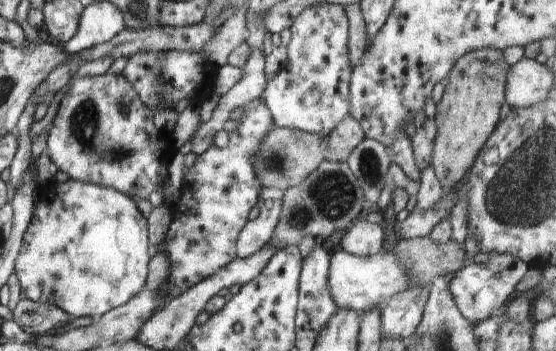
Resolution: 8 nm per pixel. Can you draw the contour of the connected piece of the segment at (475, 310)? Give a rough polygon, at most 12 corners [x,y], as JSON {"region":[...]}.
{"region":[[492,253],[467,262],[448,288],[467,321],[485,321],[529,264]]}

